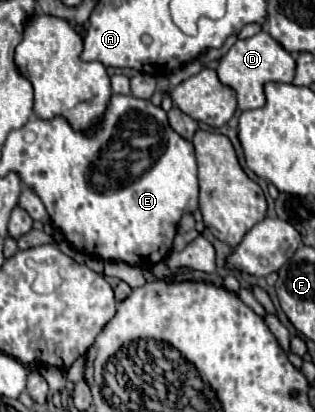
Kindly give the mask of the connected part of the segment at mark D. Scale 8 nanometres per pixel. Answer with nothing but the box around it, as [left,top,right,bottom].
[217,31,295,111]

